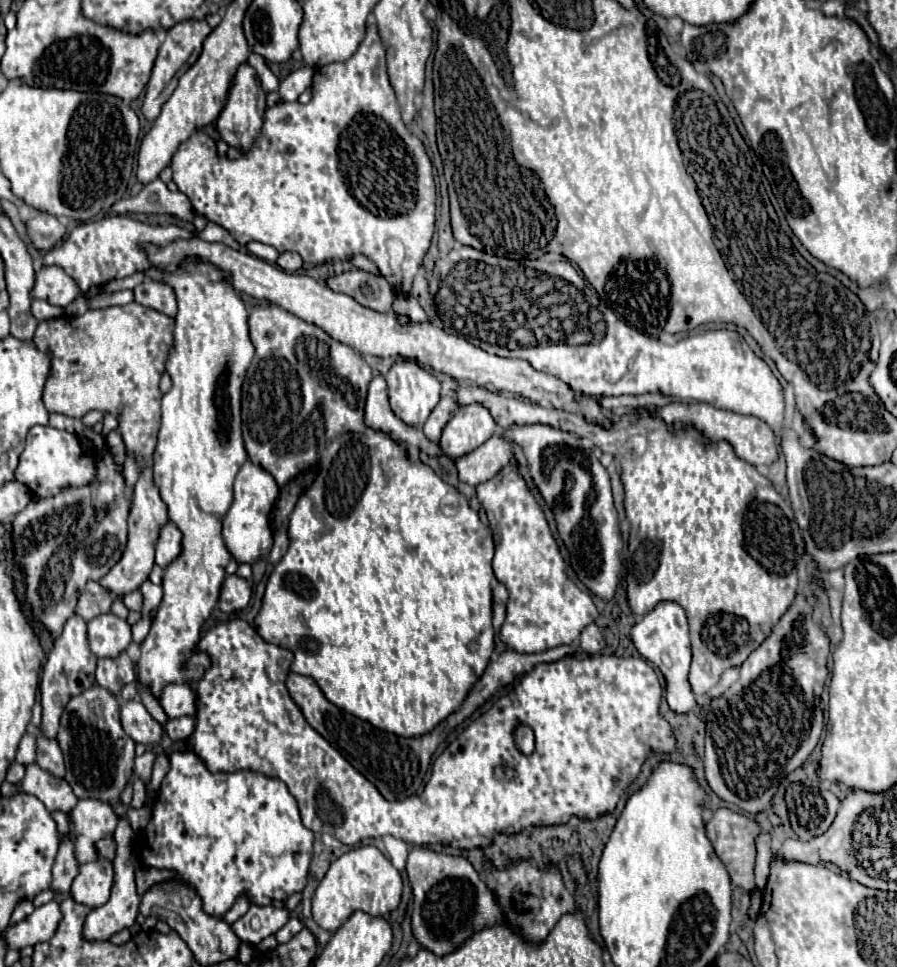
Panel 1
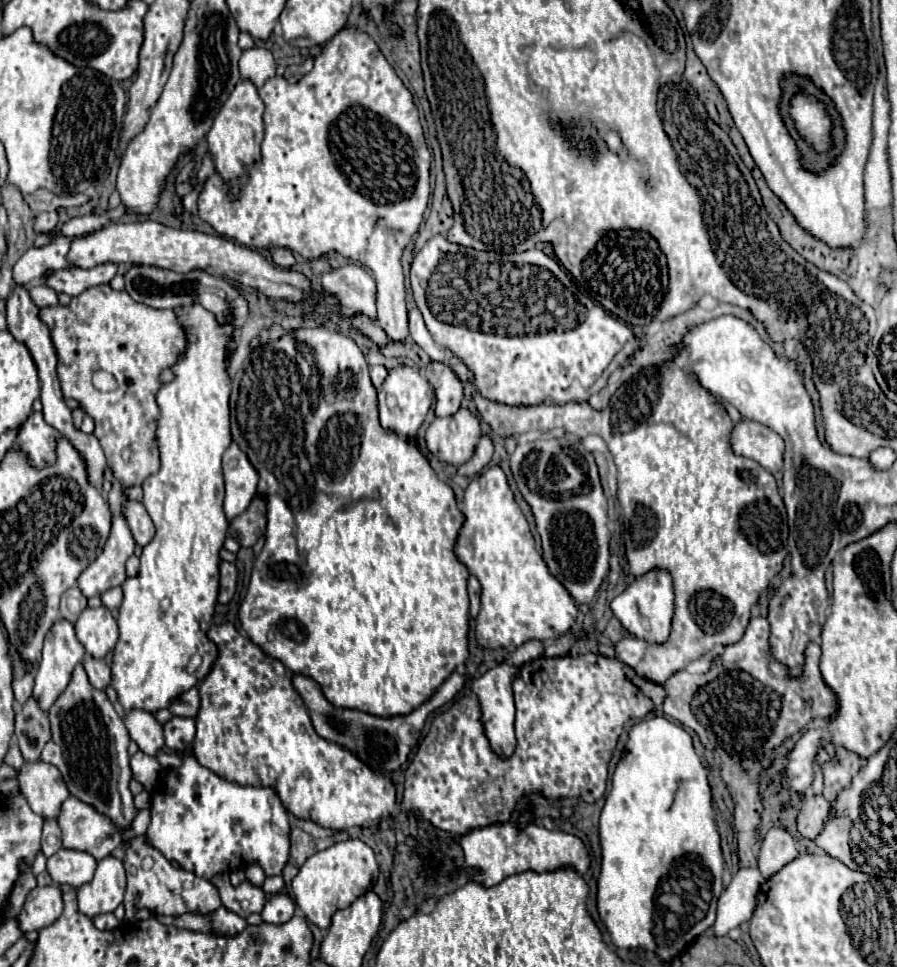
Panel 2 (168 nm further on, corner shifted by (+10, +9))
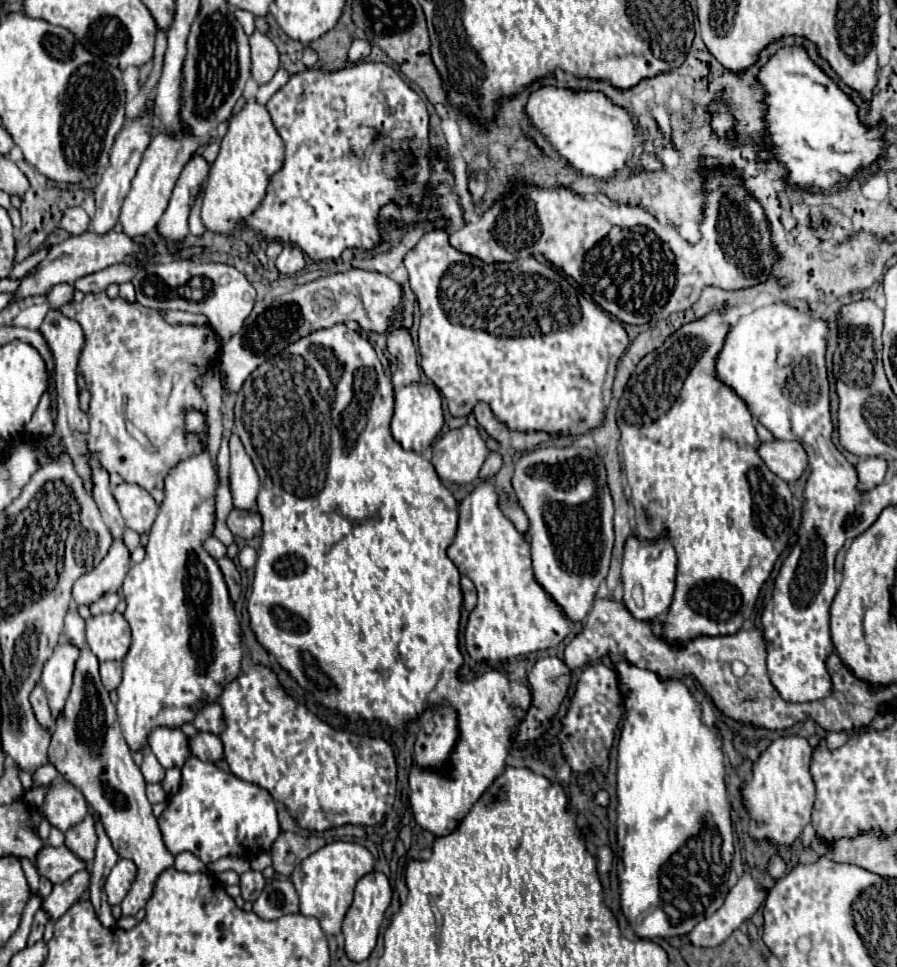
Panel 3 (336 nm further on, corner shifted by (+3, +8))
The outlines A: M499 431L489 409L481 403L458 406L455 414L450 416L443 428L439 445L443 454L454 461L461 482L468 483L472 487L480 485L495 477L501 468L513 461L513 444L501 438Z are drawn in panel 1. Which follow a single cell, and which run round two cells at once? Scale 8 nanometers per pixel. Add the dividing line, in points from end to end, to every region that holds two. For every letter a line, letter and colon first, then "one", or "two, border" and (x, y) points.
A: two, border (498, 433), (493, 434), (471, 451), (452, 459)

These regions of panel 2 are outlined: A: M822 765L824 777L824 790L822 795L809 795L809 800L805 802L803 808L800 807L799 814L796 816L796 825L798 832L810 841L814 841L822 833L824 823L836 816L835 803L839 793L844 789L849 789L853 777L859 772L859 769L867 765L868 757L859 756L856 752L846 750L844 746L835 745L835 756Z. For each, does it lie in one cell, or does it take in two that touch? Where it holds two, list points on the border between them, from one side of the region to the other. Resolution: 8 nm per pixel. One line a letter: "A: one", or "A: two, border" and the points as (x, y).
A: two, border (822, 794), (829, 805), (823, 820), (824, 822)

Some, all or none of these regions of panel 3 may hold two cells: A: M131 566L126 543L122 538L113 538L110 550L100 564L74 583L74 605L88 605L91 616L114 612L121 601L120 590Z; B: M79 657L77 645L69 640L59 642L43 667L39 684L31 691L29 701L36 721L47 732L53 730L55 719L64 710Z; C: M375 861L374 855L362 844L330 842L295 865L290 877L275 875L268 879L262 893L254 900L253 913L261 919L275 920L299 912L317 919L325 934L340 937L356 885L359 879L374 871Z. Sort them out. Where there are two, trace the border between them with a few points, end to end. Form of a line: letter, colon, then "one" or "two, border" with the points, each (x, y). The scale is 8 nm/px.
A: two, border (119, 592), (107, 592), (88, 605)
B: two, border (39, 683), (45, 692), (49, 710), (54, 720)
C: two, border (289, 877), (297, 893), (299, 911)

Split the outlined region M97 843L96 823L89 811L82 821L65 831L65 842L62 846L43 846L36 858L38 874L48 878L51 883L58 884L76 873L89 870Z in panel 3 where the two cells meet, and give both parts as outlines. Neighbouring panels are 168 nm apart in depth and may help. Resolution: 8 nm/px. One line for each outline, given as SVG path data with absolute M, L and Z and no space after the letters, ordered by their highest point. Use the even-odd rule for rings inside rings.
M89 811L82 821L65 831L65 842L72 853L90 865L93 862L98 843L96 823Z
M49 844L43 846L36 858L35 867L39 875L48 878L53 884L62 883L76 873L89 870L89 865L63 844L59 847L51 847Z

